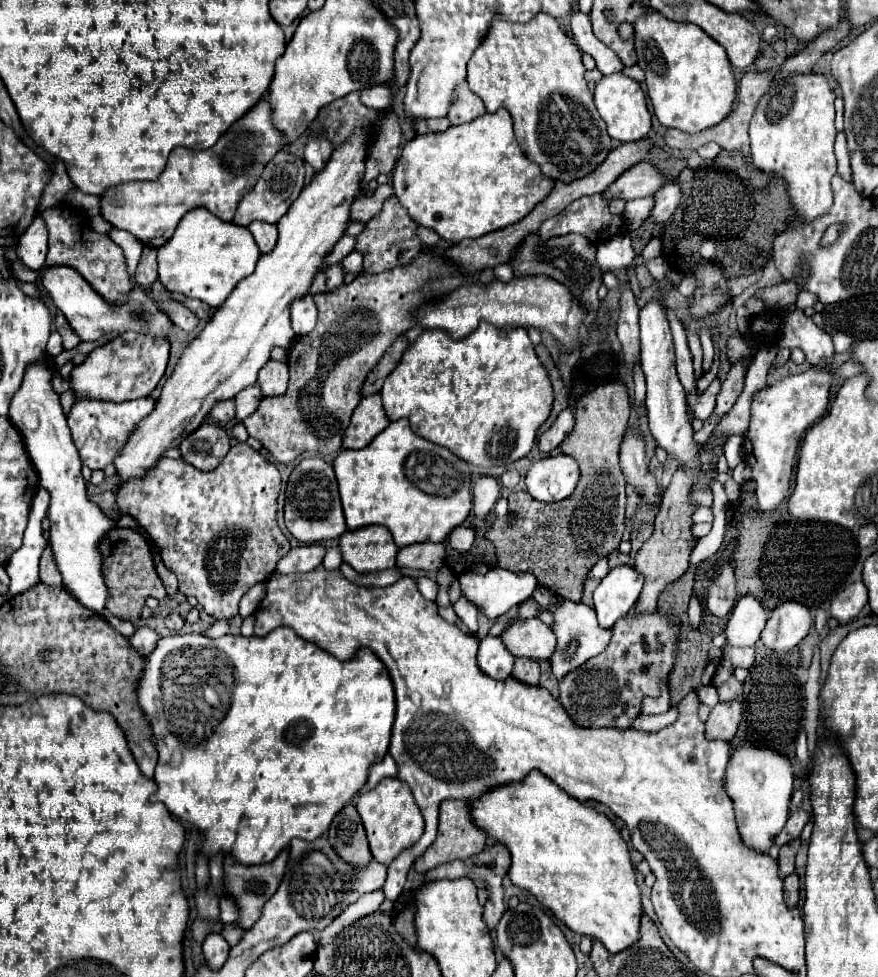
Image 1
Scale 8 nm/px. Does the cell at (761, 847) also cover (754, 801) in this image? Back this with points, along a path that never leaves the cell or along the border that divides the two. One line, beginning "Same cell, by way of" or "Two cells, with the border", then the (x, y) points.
Same cell, by way of (754, 824)

